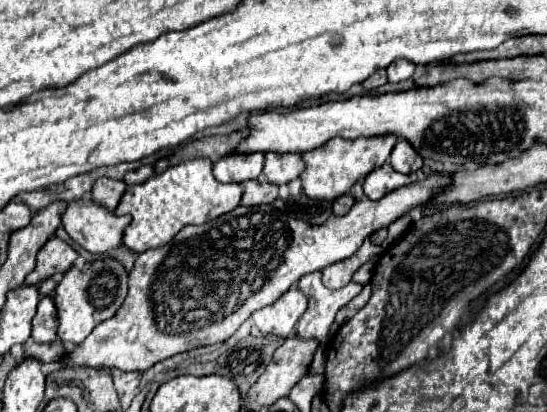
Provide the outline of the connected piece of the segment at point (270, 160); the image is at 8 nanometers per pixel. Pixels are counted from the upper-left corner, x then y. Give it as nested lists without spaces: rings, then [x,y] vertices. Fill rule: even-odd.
[[[266,152],[266,164],[264,164],[264,176],[268,182],[274,184],[288,184],[290,180],[298,178],[304,170],[304,160],[300,154],[274,154]]]

